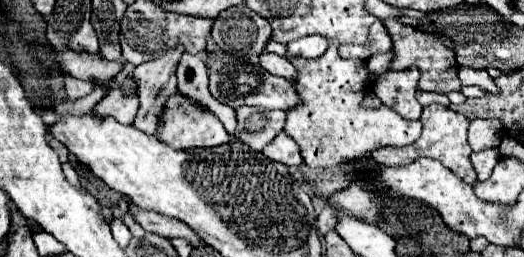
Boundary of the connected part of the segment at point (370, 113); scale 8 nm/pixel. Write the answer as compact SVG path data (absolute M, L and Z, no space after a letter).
M272 39L268 41L266 51L284 55L298 71L298 77L292 83L300 103L288 111L284 131L298 143L308 167L340 167L378 147L406 147L420 137L420 121L406 121L386 105L380 105L378 109L362 105L370 87L367 61L342 59L336 43L330 43L326 53L316 59L288 57L286 45Z

